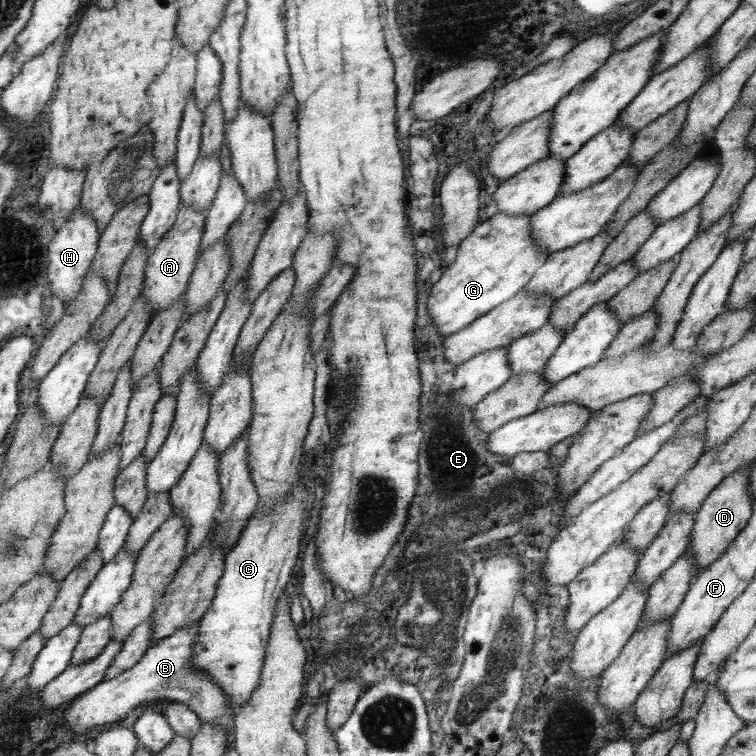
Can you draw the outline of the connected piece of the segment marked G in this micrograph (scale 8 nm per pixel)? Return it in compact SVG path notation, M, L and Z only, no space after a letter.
M500 212L482 221L456 246L454 258L428 295L428 313L438 332L450 336L462 331L477 318L520 294L548 258L549 254L533 240L530 214L506 216Z

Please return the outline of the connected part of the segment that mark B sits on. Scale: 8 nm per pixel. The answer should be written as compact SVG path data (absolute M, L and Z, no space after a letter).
M200 621L192 623L190 627L182 627L170 637L148 647L144 656L126 672L122 672L112 680L102 681L79 697L75 697L63 713L66 728L76 734L92 731L94 727L104 726L110 722L116 724L142 702L154 701L156 698L168 698L168 700L188 706L198 715L201 722L225 724L228 734L232 735L233 728L236 726L233 721L234 712L227 704L224 689L207 672L193 668L192 652L194 646L197 646L198 630L200 630Z

